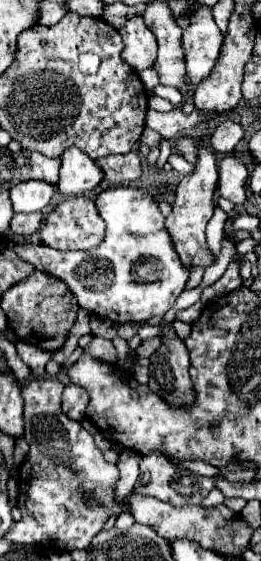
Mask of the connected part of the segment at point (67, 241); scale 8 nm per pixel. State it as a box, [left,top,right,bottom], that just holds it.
[40,196,104,250]

